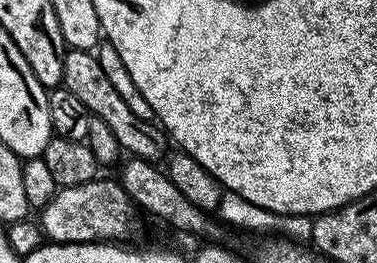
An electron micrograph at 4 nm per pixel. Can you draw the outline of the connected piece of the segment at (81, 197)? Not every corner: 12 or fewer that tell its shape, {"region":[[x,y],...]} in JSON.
{"region":[[118,179],[60,187],[39,221],[53,244],[127,242],[139,216]]}

